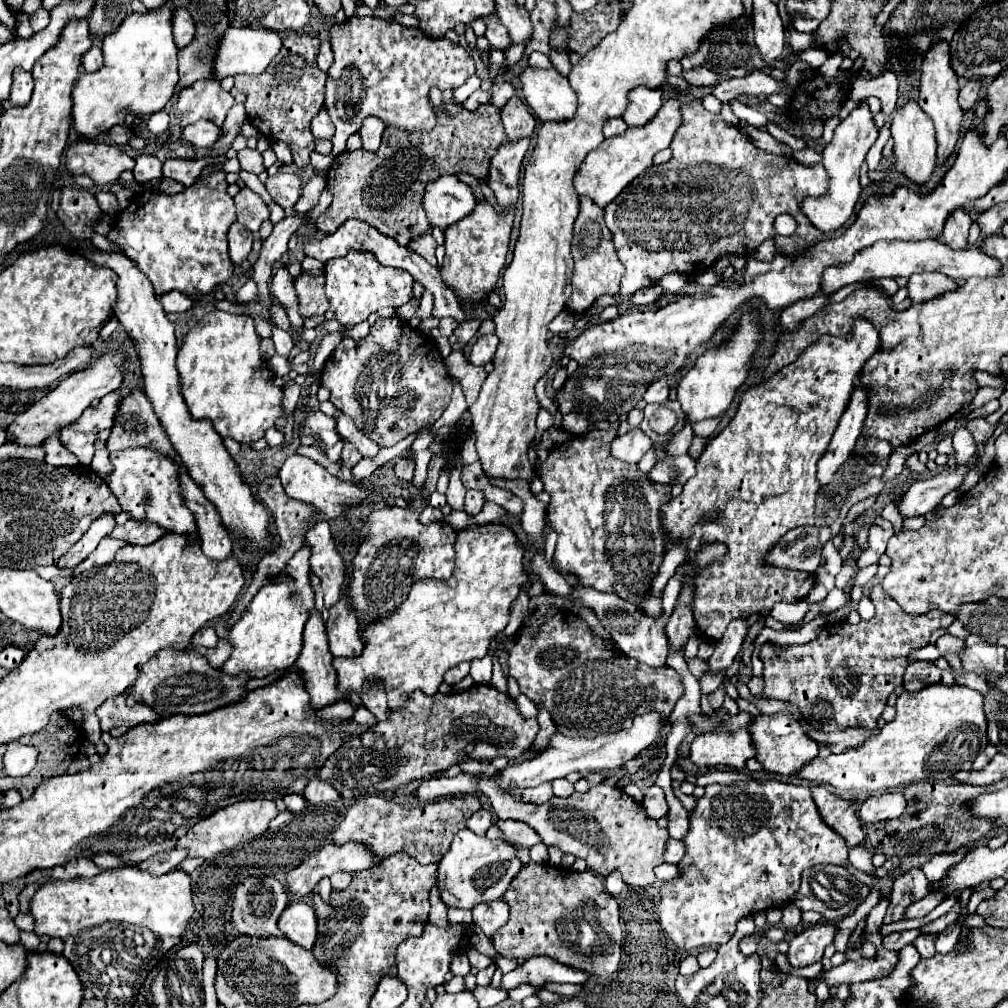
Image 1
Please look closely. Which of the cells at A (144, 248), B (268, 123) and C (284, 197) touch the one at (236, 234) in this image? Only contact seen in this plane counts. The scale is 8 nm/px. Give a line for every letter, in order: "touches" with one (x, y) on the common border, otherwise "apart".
A: touches (227, 246)
B: apart
C: apart

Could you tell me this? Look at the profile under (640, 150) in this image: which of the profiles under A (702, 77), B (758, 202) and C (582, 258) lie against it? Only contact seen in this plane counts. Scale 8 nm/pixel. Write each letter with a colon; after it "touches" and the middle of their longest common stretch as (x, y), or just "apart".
A: apart
B: touches (628, 184)
C: touches (592, 201)

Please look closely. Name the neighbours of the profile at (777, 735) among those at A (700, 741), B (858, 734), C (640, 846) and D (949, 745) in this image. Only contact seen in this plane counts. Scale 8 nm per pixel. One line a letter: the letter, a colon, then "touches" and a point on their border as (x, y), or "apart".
A: touches (751, 742)
B: touches (812, 740)
C: apart
D: touches (805, 763)

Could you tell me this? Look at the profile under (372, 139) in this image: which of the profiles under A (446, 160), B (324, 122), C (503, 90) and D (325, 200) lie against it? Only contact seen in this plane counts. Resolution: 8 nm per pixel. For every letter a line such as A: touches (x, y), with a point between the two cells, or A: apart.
A: touches (378, 146)
B: apart
C: apart
D: apart

